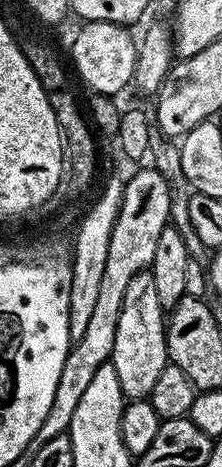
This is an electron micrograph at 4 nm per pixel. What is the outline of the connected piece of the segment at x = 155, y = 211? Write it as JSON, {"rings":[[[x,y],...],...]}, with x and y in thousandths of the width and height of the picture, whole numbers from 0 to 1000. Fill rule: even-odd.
{"rings":[[[658,355],[640,368],[563,385],[563,413],[545,426],[536,467],[518,467],[518,493],[500,493],[500,529],[482,535],[482,570],[464,576],[464,606],[446,610],[446,632],[410,683],[392,687],[392,707],[374,724],[315,743],[302,767],[284,775],[284,792],[266,799],[266,827],[248,827],[248,852],[230,852],[230,878],[212,878],[212,895],[194,895],[194,912],[135,946],[126,966],[180,964],[230,938],[288,934],[320,912],[320,893],[356,872],[356,859],[410,809],[428,809],[428,792],[446,784],[495,777],[518,741],[518,698],[536,698],[536,664],[554,655],[554,627],[608,587],[658,580],[698,552],[698,518],[716,518],[716,501],[766,478],[752,390],[734,375],[685,355]]]}

